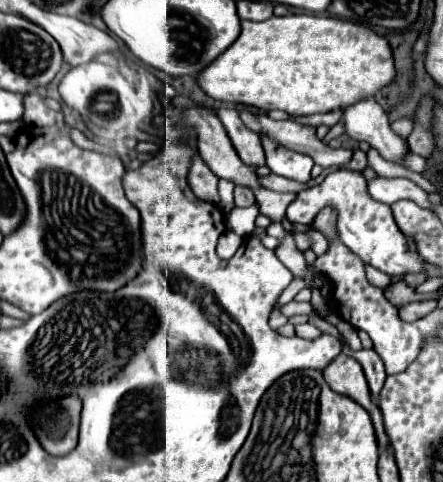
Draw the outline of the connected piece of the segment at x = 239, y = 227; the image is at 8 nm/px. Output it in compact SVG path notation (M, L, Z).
M250 205L250 207L234 207L228 215L226 215L226 223L228 229L234 231L240 237L248 237L248 233L254 231L254 221L258 217L258 205Z

